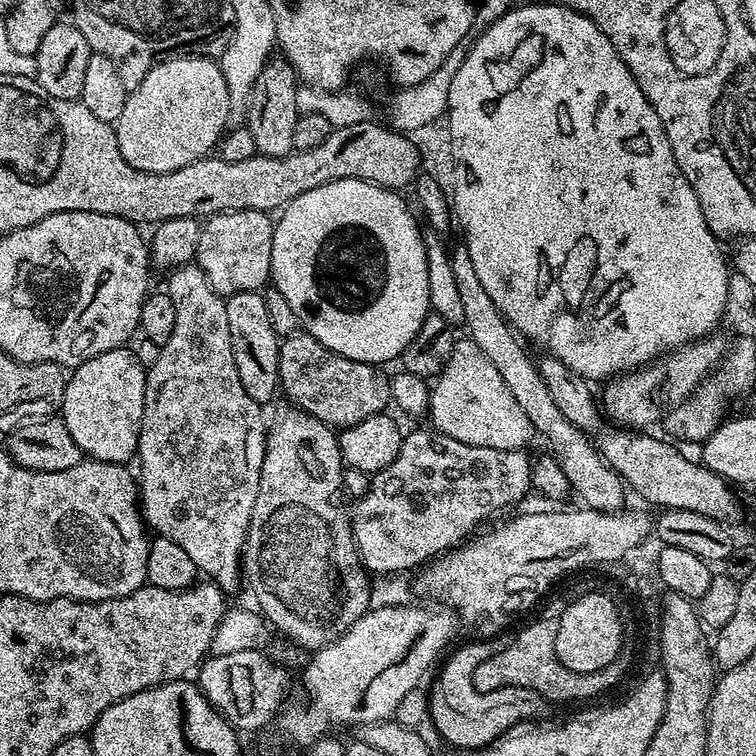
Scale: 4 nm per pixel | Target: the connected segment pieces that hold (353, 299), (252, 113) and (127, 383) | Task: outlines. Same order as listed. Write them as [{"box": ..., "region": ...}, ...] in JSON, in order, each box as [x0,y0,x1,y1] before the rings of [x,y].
[{"box":[271,180,430,366],"region":[[[361,180],[330,182],[285,204],[272,230],[271,283],[290,302],[303,331],[354,362],[384,366],[387,360],[395,361],[430,311],[422,224],[400,196],[399,191]]]},{"box":[246,58,302,158],"region":[[[283,58],[269,59],[268,63],[264,65],[262,74],[258,74],[252,92],[246,101],[246,109],[248,108],[246,126],[250,130],[250,134],[254,134],[254,146],[259,155],[282,158],[290,155],[296,148],[294,126],[296,119],[302,115],[296,108],[297,87],[296,71]]]},{"box":[62,347,146,465],"region":[[[127,347],[98,354],[71,369],[64,386],[62,419],[85,457],[127,465],[136,454],[146,394],[145,365]]]}]

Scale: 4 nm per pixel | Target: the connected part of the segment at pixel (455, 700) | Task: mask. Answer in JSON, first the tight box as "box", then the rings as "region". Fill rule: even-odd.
{"box":[430,634,550,750],"region":[[[496,634],[491,638],[480,638],[473,644],[464,644],[448,661],[443,661],[444,669],[436,680],[436,685],[430,688],[430,724],[436,727],[438,736],[444,741],[447,736],[452,736],[448,744],[456,740],[451,746],[456,750],[477,748],[483,750],[488,745],[499,740],[501,736],[511,732],[515,724],[525,722],[544,722],[549,719],[548,708],[550,702],[542,694],[534,690],[526,690],[522,686],[506,686],[493,692],[479,692],[474,690],[472,675],[478,662],[486,662],[490,654],[499,648],[505,648],[509,637]]]}

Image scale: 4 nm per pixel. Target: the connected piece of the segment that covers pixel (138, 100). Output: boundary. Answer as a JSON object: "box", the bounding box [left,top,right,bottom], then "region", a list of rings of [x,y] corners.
{"box":[114,54,230,172],"region":[[[176,54],[161,59],[146,74],[146,78],[142,78],[139,86],[129,91],[126,106],[122,106],[122,114],[114,125],[118,150],[130,166],[143,172],[169,172],[190,166],[190,162],[205,159],[211,153],[208,151],[219,145],[228,126],[228,108],[230,101],[226,78],[215,59],[191,54]]]}

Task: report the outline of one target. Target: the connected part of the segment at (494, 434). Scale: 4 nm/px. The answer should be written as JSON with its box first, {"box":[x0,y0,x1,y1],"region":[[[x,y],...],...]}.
{"box":[428,338,534,450],"region":[[[467,338],[457,339],[452,347],[450,362],[446,362],[440,375],[435,377],[430,388],[428,412],[435,431],[470,446],[490,450],[524,450],[534,437],[526,410],[518,406],[514,394],[510,394],[506,382],[502,382],[502,374],[494,370],[494,362],[490,362],[475,342]]]}

